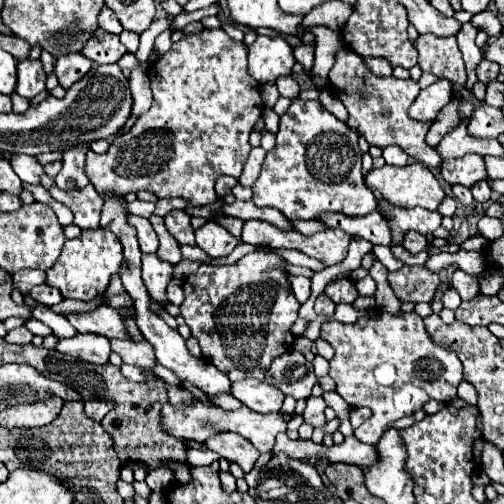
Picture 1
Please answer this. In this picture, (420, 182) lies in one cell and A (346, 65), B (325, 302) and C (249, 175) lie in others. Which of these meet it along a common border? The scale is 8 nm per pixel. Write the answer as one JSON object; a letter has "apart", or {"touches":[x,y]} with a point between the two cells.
{"A":{"touches":[421,162]},"B":"apart","C":"apart"}

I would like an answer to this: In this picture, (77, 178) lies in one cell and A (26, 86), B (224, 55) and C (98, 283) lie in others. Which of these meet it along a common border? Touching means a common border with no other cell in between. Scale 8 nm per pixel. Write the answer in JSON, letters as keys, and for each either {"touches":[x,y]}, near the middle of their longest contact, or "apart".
{"A":"apart","B":{"touches":[83,166]},"C":"apart"}

